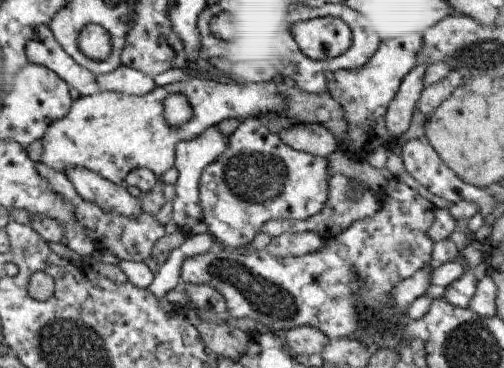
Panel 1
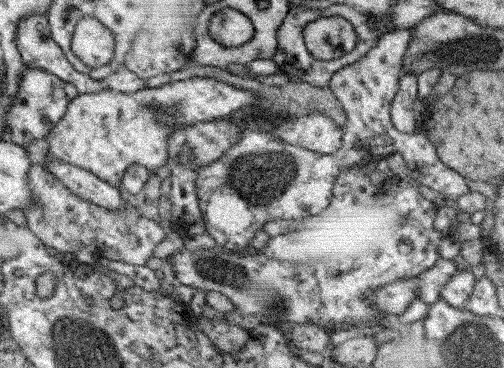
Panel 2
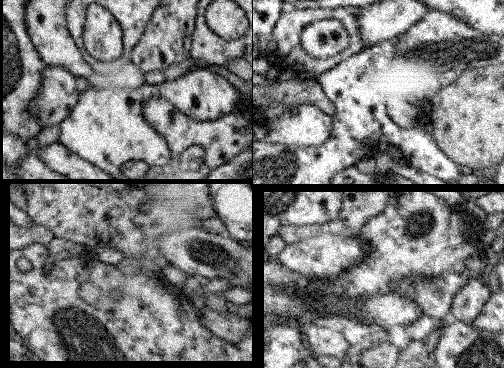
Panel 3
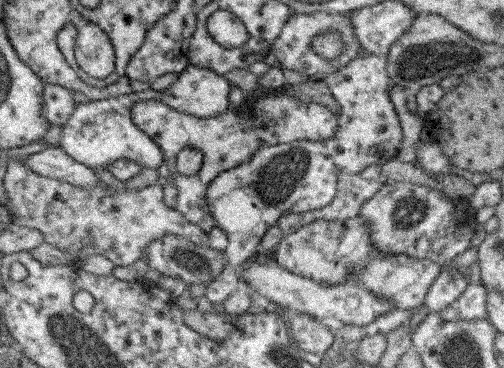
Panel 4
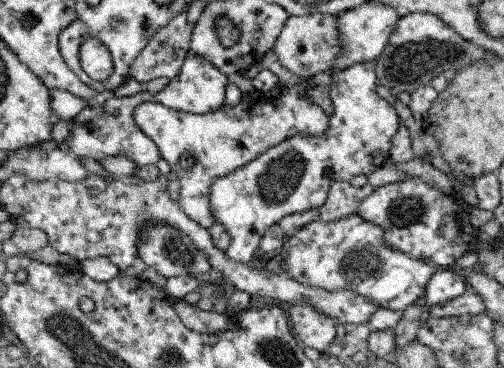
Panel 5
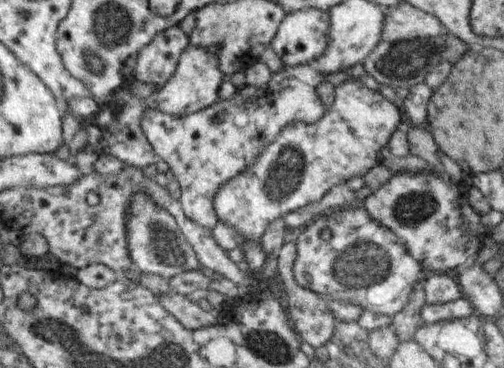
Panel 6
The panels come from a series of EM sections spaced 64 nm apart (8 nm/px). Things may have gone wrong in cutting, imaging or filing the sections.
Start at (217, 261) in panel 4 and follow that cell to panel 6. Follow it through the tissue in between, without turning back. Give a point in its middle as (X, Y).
(157, 246)

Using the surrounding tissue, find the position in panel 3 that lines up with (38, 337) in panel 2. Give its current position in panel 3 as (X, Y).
(37, 328)

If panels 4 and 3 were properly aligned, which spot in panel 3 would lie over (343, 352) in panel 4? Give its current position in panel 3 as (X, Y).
(361, 356)

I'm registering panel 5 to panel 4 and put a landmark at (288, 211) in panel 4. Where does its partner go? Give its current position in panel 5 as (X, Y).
(284, 215)

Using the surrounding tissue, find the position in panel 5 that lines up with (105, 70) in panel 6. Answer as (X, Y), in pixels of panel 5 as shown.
(107, 71)

